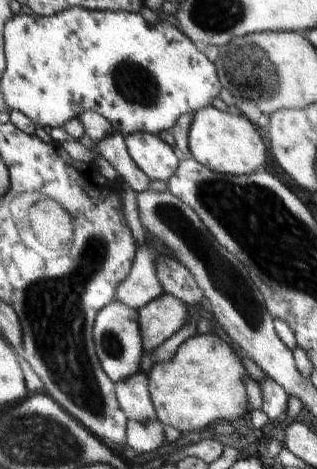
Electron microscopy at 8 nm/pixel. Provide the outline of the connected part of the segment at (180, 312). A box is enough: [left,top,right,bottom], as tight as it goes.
[137,293,189,355]

